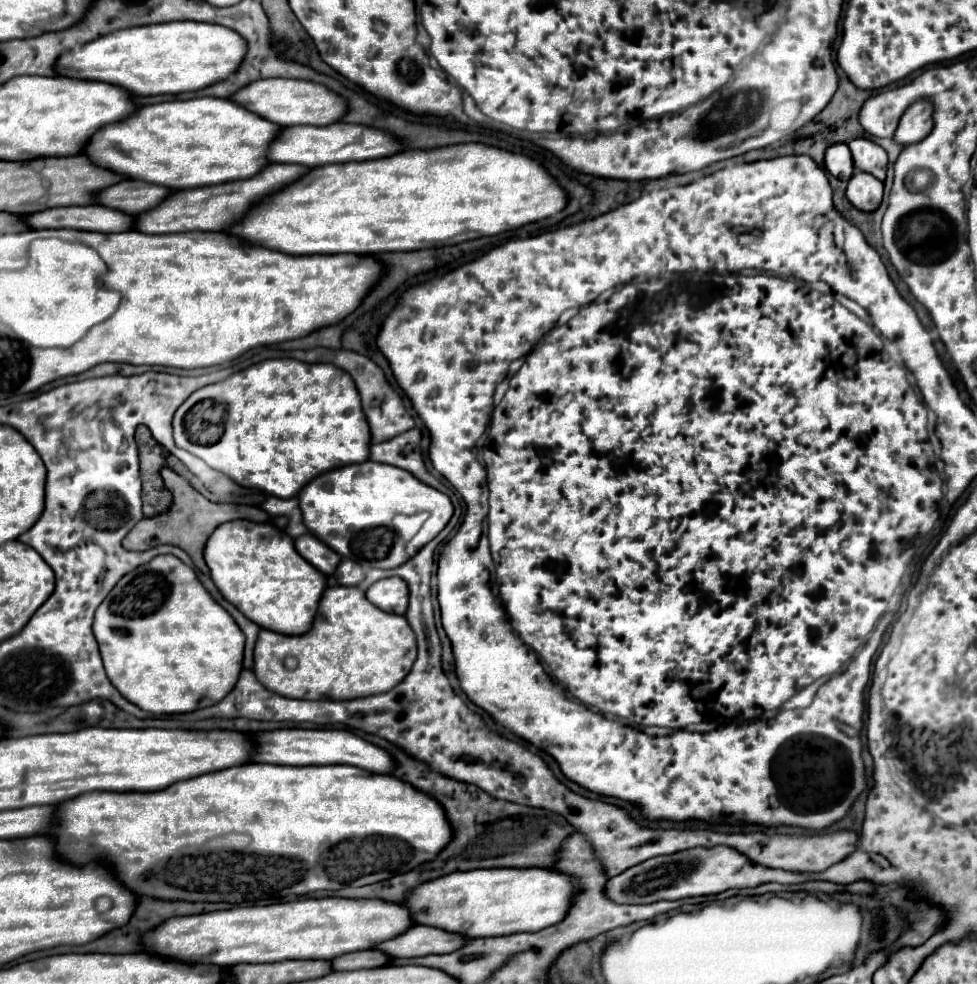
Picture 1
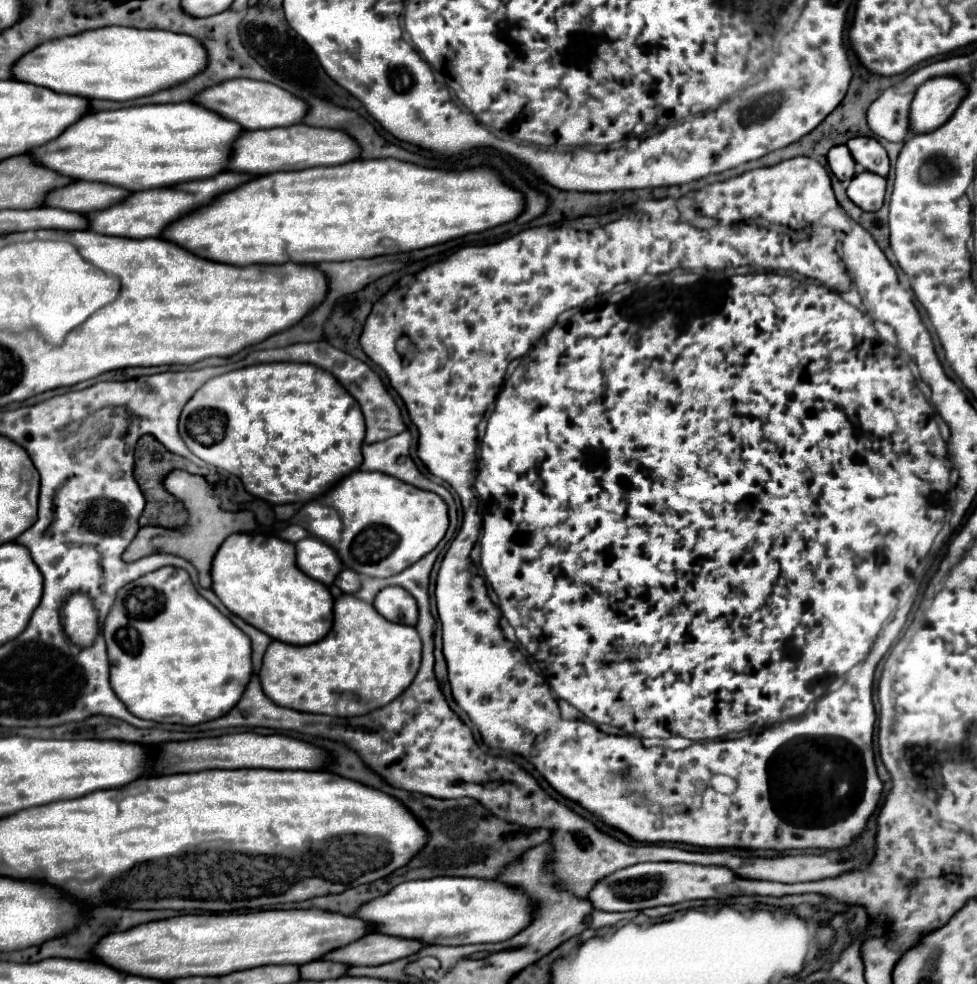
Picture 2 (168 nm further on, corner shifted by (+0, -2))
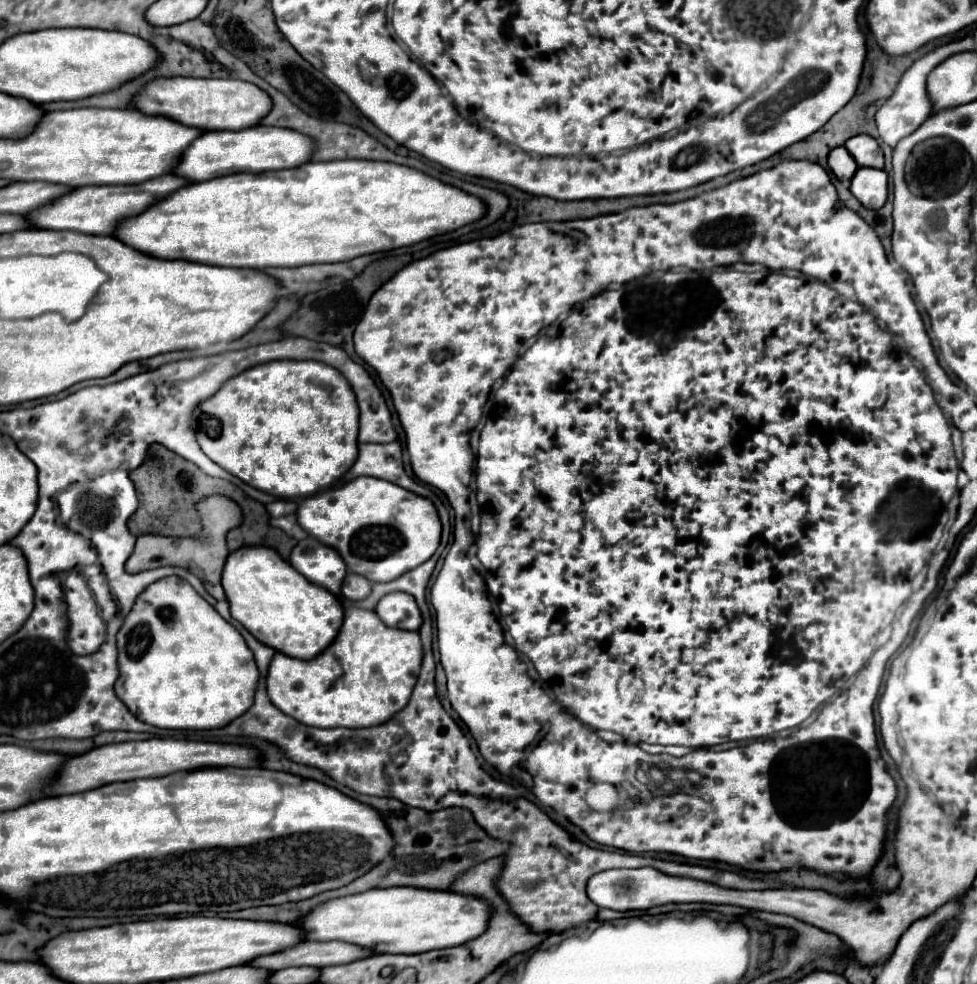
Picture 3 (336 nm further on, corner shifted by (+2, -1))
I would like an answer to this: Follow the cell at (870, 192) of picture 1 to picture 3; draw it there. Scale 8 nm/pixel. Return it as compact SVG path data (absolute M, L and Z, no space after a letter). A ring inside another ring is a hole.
M860 167L852 177L850 191L866 209L880 209L888 197L888 175L884 169Z

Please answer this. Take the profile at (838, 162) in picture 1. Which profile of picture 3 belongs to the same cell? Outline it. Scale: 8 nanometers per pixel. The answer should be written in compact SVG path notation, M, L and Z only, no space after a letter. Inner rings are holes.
M836 147L830 151L828 165L838 179L852 179L852 175L858 169L858 165L854 163L854 159L850 157L850 153L844 147Z

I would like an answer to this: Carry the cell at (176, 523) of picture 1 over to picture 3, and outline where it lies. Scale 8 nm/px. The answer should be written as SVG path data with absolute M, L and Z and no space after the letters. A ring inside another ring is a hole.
M210 497L206 499L206 503L198 505L198 511L202 515L202 523L204 523L204 535L202 539L174 539L174 537L160 537L160 535L142 535L136 539L136 549L132 553L132 557L126 561L126 571L128 573L140 573L140 571L148 571L148 569L156 569L156 567L164 567L164 565L174 565L174 567L184 567L190 573L194 573L206 587L206 591L218 599L224 601L224 589L222 589L222 569L228 557L228 547L226 547L226 533L230 529L234 529L238 525L238 521L242 521L242 511L236 503L232 503L226 497Z

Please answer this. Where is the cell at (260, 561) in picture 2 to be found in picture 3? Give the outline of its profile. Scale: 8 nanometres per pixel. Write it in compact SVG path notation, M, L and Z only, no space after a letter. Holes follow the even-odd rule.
M242 547L230 553L222 573L222 585L234 619L260 643L288 657L302 661L318 657L342 627L344 609L338 597L310 583L270 547Z

